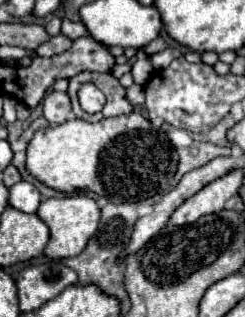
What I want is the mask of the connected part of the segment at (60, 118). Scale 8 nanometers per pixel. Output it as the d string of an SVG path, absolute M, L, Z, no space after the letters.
M47 92L43 100L43 116L49 124L63 124L71 116L71 100L67 92Z

